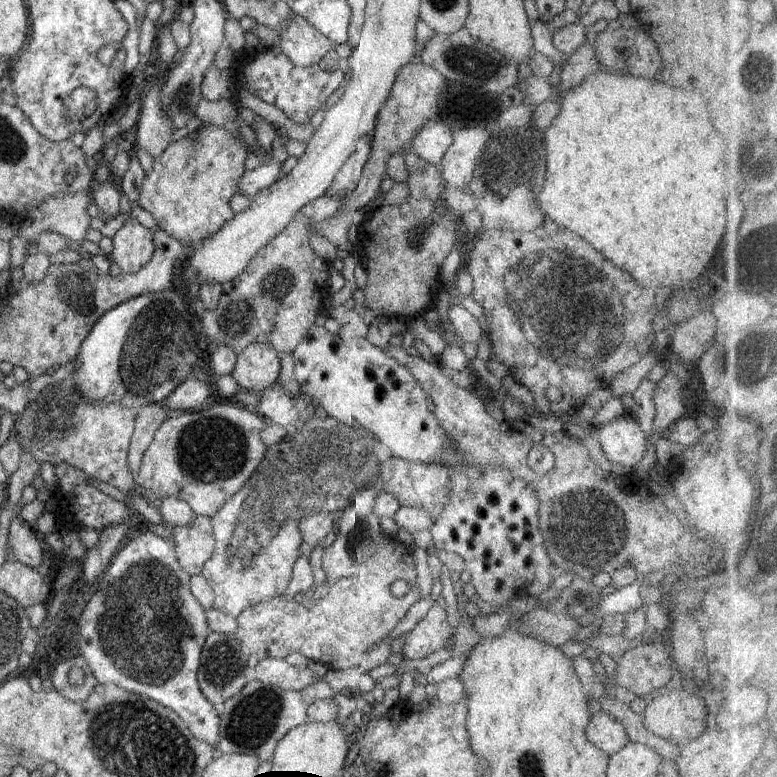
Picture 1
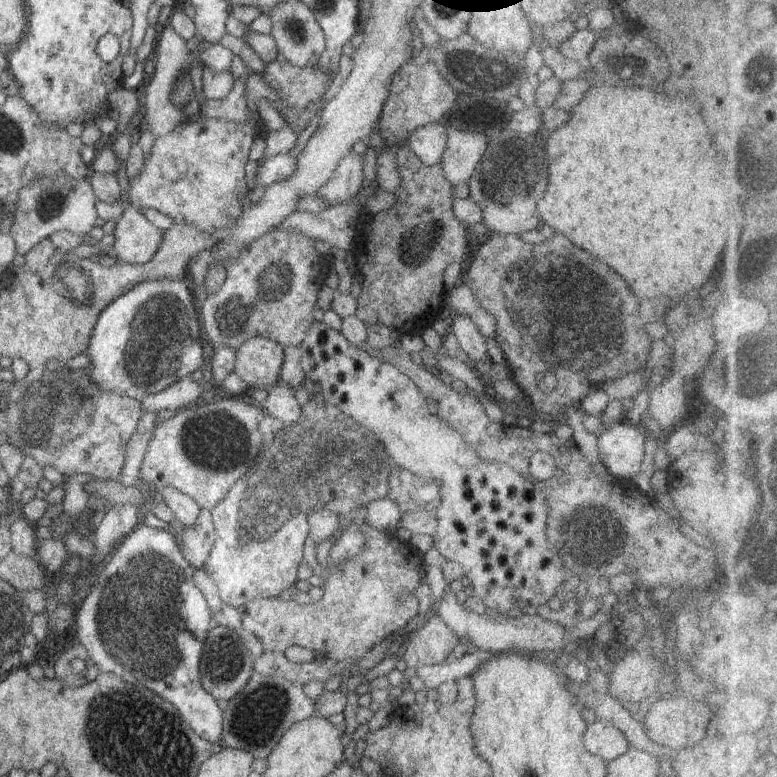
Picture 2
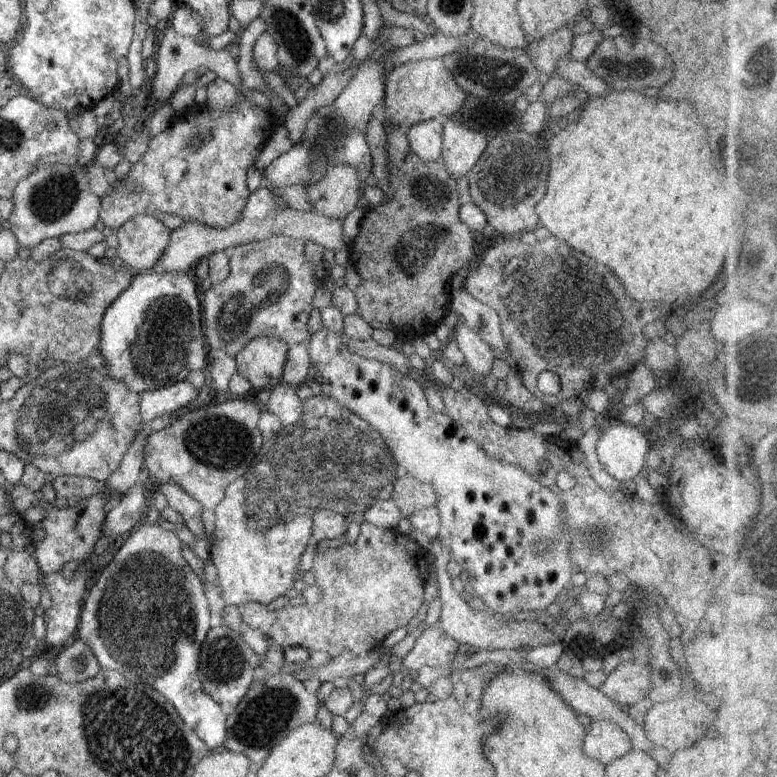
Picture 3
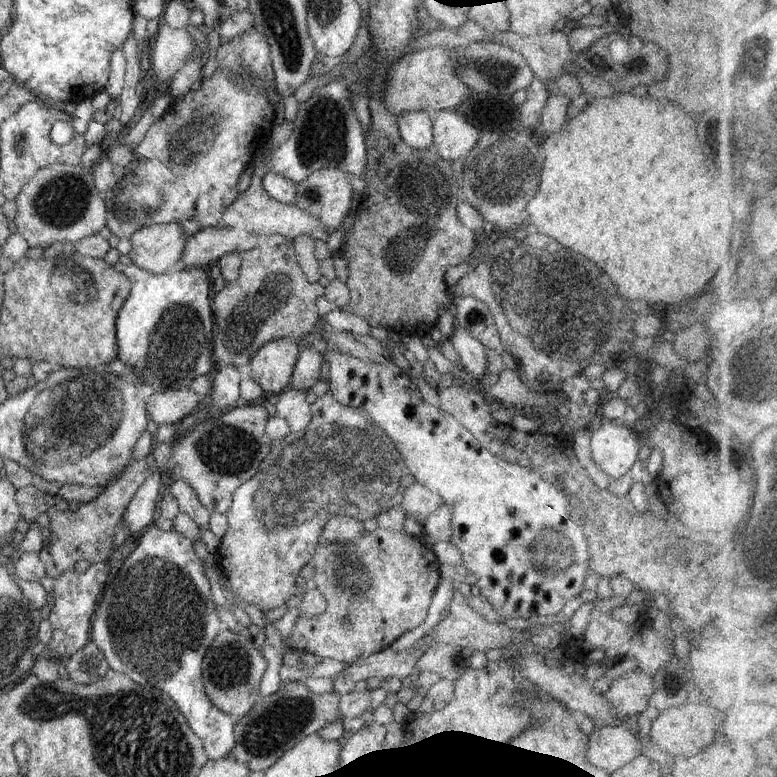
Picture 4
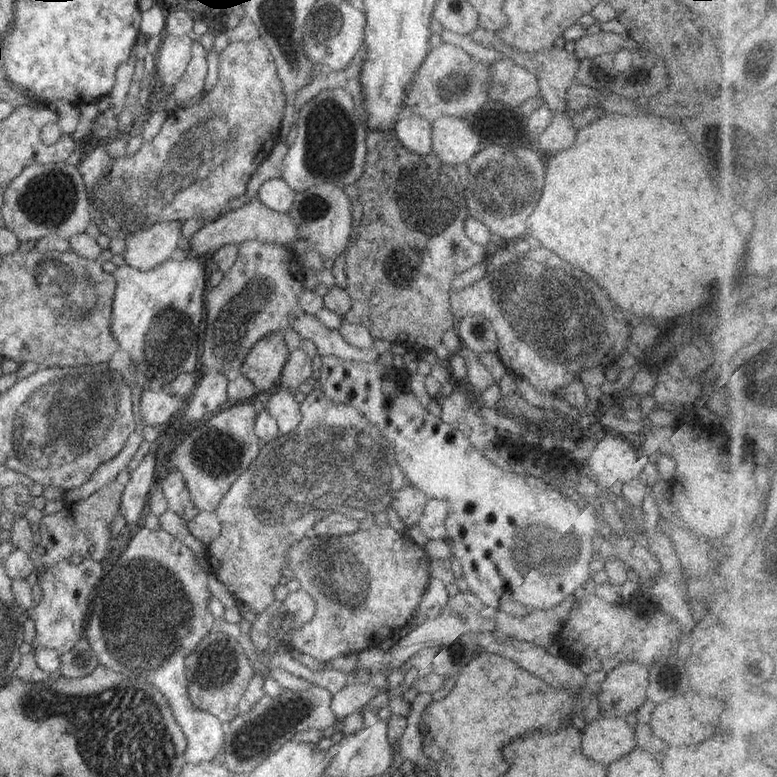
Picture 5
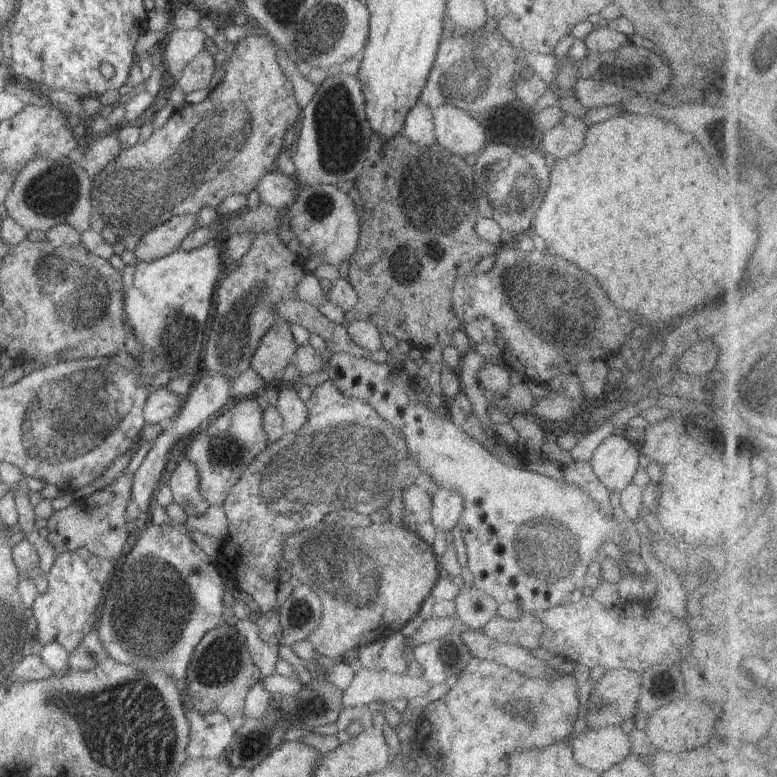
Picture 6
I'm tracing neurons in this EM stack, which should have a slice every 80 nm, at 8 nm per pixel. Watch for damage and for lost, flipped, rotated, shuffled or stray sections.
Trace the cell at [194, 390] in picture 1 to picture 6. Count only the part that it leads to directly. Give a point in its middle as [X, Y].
[162, 404]

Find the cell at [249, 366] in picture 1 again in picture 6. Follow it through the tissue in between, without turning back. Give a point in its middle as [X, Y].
[277, 350]

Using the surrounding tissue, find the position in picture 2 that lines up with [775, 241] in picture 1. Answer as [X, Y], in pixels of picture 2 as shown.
[775, 247]

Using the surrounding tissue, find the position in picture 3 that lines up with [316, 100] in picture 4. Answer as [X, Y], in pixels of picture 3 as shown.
[323, 105]

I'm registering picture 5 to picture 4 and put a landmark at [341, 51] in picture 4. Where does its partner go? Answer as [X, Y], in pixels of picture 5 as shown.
[343, 61]

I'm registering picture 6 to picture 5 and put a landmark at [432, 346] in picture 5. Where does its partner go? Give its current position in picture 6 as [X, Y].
[437, 341]

